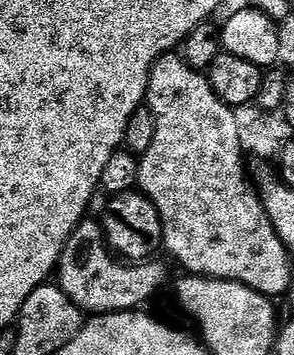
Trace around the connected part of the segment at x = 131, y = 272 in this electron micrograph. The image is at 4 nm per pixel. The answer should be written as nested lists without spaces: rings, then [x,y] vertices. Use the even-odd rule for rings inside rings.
[[[92,217],[77,224],[63,245],[61,262],[57,264],[55,279],[80,307],[82,312],[93,315],[110,315],[116,311],[135,311],[144,308],[148,299],[153,299],[165,283],[165,267],[158,261],[130,263],[122,261],[109,249],[105,242],[105,233],[100,222]]]

